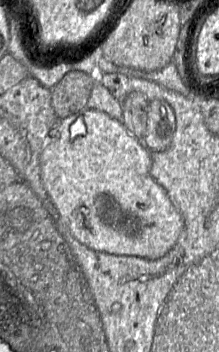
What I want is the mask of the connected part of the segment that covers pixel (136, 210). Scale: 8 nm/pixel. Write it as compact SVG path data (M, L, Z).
M83 108L81 111L65 118L57 119L50 129L47 141L40 156L42 183L55 204L62 220L71 230L72 235L87 247L115 255L131 255L148 260L156 260L166 255L177 242L184 229L181 213L170 200L165 189L158 184L150 174L152 166L151 151L137 137L133 136L124 126L122 120L111 118L103 111Z

